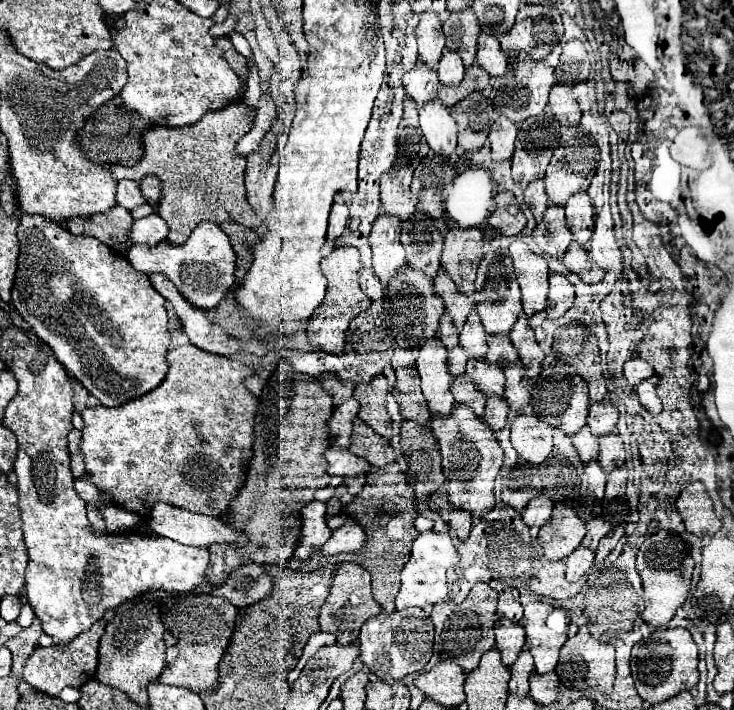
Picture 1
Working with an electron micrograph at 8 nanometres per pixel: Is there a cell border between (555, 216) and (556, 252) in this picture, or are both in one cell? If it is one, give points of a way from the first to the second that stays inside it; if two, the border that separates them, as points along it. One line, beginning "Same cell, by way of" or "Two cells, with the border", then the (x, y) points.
Same cell, by way of (558, 234)

